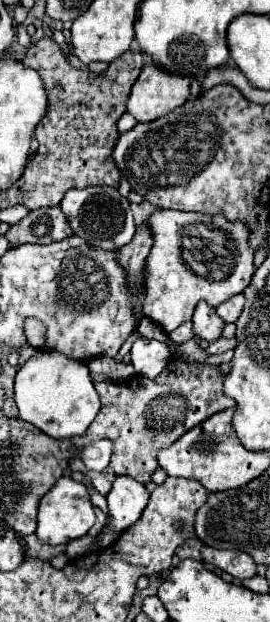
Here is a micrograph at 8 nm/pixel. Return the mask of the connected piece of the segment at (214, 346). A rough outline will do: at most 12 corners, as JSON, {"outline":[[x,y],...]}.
{"outline":[[235,339],[211,341],[207,355],[235,349]]}

